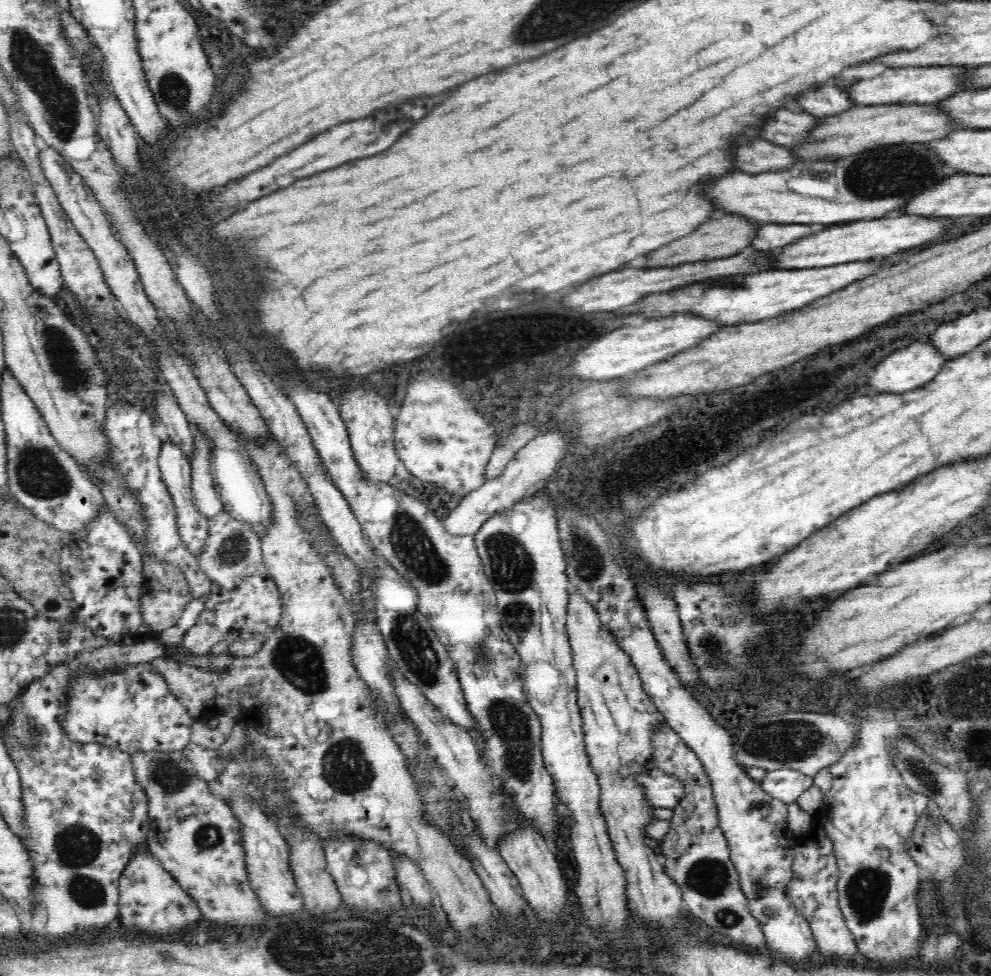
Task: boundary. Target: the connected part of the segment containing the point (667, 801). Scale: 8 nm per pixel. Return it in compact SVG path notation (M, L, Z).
M656 768L639 772L635 781L641 784L647 801L654 807L673 809L684 797L683 782Z

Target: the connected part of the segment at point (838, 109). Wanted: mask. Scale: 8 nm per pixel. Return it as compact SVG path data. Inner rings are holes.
M822 86L816 90L810 90L806 96L802 96L798 100L796 110L806 110L810 114L814 114L819 119L830 118L836 114L842 114L846 110L856 107L856 103L850 100L848 92L844 92L838 86Z

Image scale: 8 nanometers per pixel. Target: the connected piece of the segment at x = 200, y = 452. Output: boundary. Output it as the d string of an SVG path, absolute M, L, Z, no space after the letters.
M189 424L190 430L194 435L194 448L191 454L191 495L194 496L193 502L200 514L206 518L215 517L223 510L224 505L215 489L214 475L212 475L212 447L210 439L204 435L196 425Z

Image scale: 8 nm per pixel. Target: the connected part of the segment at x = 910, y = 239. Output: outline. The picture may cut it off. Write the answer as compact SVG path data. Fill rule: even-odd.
M901 214L880 219L866 219L848 224L848 226L826 228L820 234L808 236L800 242L786 246L778 254L774 268L822 268L822 266L856 262L856 260L884 258L884 256L892 256L892 254L900 252L900 250L908 250L908 248L926 244L946 232L948 232L948 226L942 224L940 218Z

